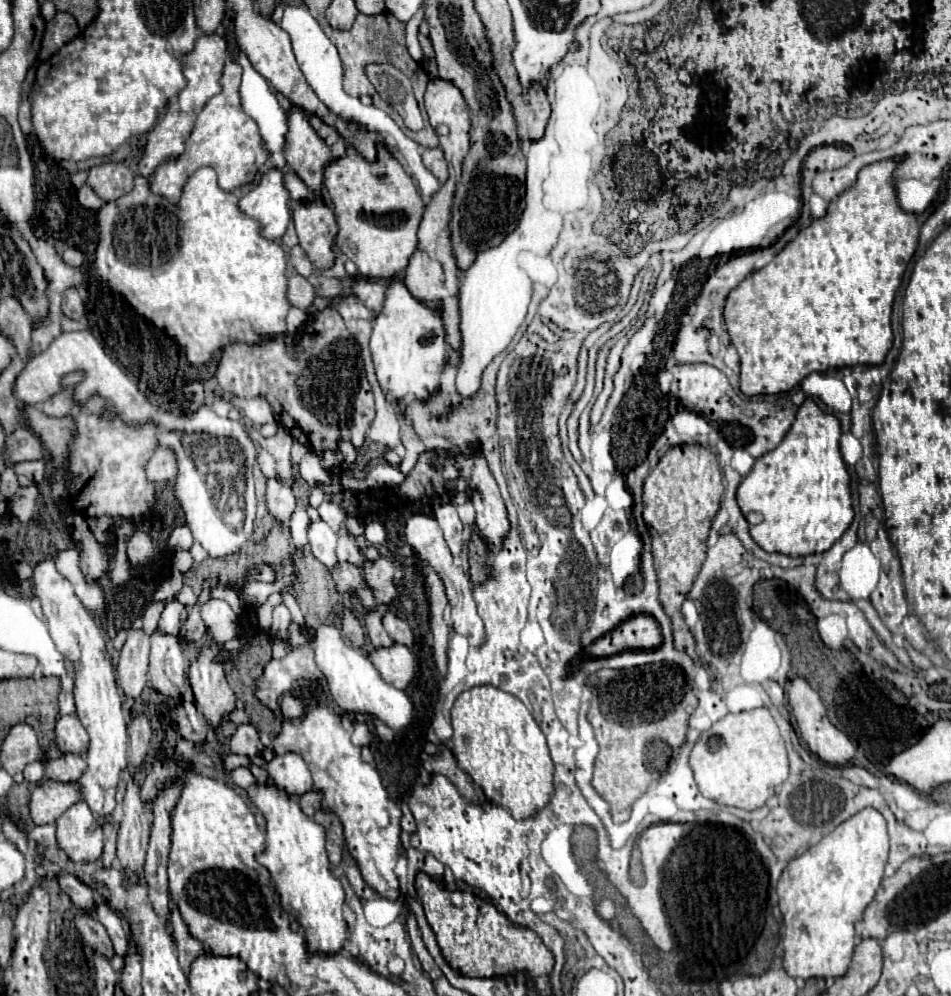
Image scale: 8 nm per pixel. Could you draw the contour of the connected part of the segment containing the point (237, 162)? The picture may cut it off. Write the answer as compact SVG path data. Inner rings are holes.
M234 60L226 62L224 72L220 76L222 92L216 98L210 98L208 104L204 106L204 110L200 112L200 116L196 120L196 128L192 130L192 136L186 140L184 154L178 158L168 158L156 168L156 172L150 180L150 190L154 194L160 194L176 204L180 200L186 180L200 166L212 166L218 174L218 184L224 190L234 190L234 188L254 180L258 168L270 158L270 154L258 132L258 124L242 110L240 96L238 96L240 78L242 78L240 64Z

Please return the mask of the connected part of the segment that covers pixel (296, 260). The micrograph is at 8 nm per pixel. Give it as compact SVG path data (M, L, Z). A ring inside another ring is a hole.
M294 246L294 248L290 250L290 264L292 264L294 270L296 270L300 276L304 276L304 278L308 278L308 276L314 272L314 266L310 264L306 252L304 252L300 246Z

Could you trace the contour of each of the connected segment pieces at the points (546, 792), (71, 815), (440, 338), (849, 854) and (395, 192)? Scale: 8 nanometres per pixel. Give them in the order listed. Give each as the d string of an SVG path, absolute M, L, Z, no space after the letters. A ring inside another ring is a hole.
M476 686L458 696L452 708L452 752L458 766L482 786L492 804L506 808L516 820L536 816L554 798L554 762L546 738L528 708L494 686Z
M76 802L70 806L56 822L56 840L58 848L76 864L96 862L102 856L104 834L100 828L90 832L94 816L86 802Z
M396 276L394 282L388 284L388 296L382 312L374 320L370 338L370 350L382 392L394 402L402 402L408 394L414 394L422 402L430 400L430 396L440 388L446 348L448 344L444 340L444 328L438 314L412 298L402 278Z
M864 808L834 832L824 836L800 858L788 862L776 894L784 916L784 970L792 978L840 978L854 952L854 924L874 900L888 862L888 832L884 816Z
M352 148L346 152L346 158L336 160L324 172L324 186L340 226L336 244L356 264L362 276L390 278L396 272L404 272L416 250L416 230L422 220L424 202L414 180L384 148L378 150L376 162L366 162Z

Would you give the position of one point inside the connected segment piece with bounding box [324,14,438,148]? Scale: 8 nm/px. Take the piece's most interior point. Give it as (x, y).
(371, 37)

